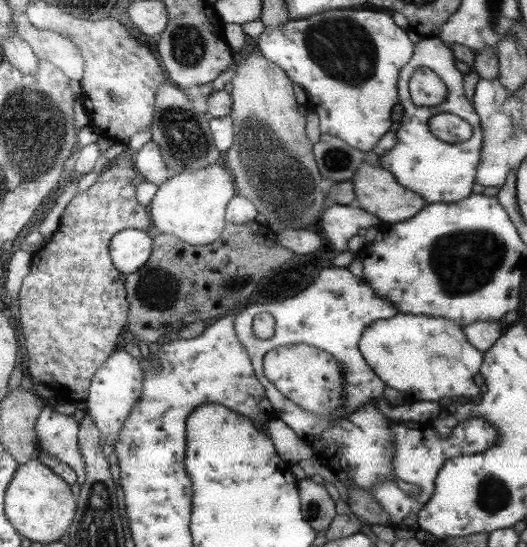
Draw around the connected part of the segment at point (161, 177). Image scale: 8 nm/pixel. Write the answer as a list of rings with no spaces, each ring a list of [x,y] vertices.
[[[148,141],[138,151],[131,151],[131,157],[134,167],[144,176],[144,180],[160,186],[169,179],[170,172],[154,141]]]

